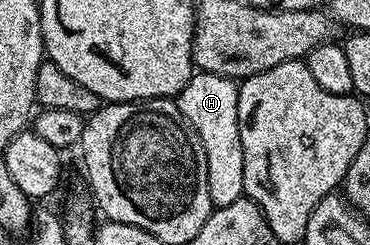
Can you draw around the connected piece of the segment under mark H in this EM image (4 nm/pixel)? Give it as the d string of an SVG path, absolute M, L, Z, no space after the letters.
M200 71L194 72L193 78L188 81L183 87L183 91L177 94L175 98L179 111L184 117L189 120L191 127L199 135L199 139L203 143L203 151L207 155L207 183L211 187L211 199L214 206L226 205L227 203L235 203L235 199L239 199L245 191L243 187L243 147L241 146L241 140L239 139L239 85L234 78L224 77L223 75L215 75L214 73L203 73Z

